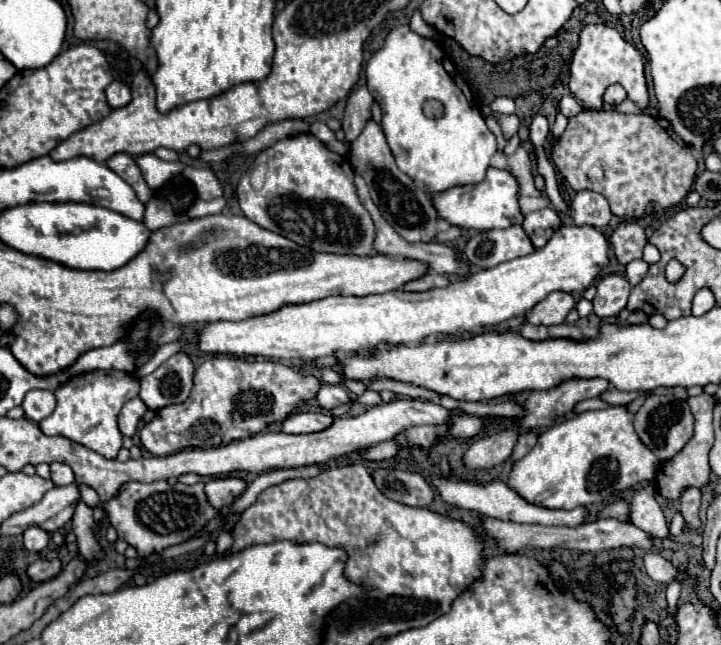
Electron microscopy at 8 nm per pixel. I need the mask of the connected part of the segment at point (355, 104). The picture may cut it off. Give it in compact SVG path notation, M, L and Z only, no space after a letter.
M356 86L346 102L344 108L344 118L342 118L342 130L346 132L346 142L354 140L358 136L358 132L362 132L366 120L372 118L370 114L370 106L372 106L374 98L370 96L366 86Z

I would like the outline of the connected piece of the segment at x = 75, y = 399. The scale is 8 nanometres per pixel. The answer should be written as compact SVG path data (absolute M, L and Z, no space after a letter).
M92 370L84 374L70 376L62 386L54 390L58 400L56 410L38 422L40 430L46 436L64 436L74 440L104 458L116 458L122 448L122 432L118 430L118 414L122 406L138 396L140 380L130 372L108 372L108 370Z

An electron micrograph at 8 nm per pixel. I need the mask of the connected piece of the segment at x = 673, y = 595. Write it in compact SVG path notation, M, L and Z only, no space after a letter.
M678 580L670 582L668 588L666 588L666 598L668 598L668 614L674 614L674 608L676 608L676 602L680 598L680 590L682 590L682 584Z

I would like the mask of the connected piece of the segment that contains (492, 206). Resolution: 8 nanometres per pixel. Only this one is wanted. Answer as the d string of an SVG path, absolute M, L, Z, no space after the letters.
M488 168L486 178L482 182L454 186L444 192L432 194L432 204L440 220L446 220L452 226L460 226L460 228L492 230L492 228L508 228L512 224L522 222L522 212L518 206L518 182L508 170Z

